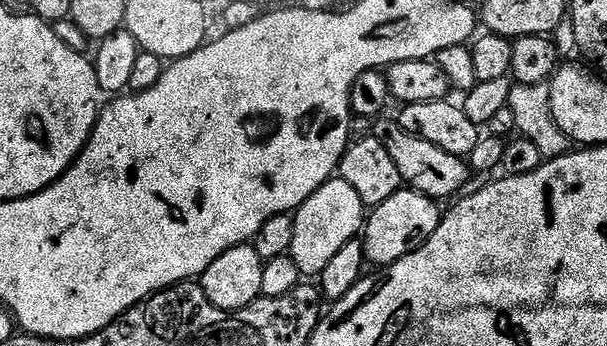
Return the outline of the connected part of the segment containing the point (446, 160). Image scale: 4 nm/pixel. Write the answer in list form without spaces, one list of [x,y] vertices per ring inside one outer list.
[[[389,116],[380,117],[373,127],[375,128],[371,130],[371,134],[385,146],[389,158],[397,165],[404,185],[415,192],[425,194],[436,202],[443,202],[445,198],[451,200],[460,195],[469,178],[472,179],[470,165],[462,157],[449,154],[428,140],[405,131],[396,119],[389,119]]]

